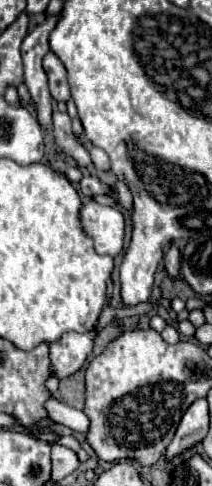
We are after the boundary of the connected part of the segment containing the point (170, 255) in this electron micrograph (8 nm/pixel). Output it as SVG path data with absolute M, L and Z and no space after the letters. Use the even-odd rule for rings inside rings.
M171 245L171 249L165 253L165 271L169 273L171 279L179 277L179 263L181 263L179 249L175 245Z

